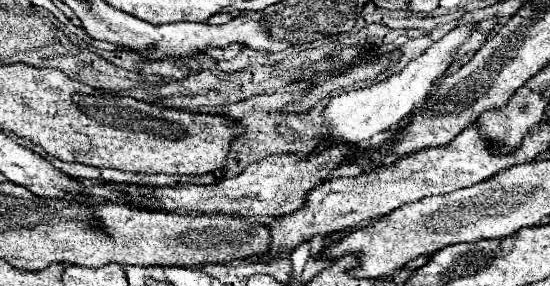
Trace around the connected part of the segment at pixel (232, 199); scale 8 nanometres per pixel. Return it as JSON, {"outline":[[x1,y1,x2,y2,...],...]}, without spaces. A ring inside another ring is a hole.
{"outline":[[328,146,316,156,298,158,294,154,274,154,256,164,246,166,236,178,216,182,210,186,176,186,176,188,152,188,152,186,126,186,128,194,134,200,140,200,142,206,154,210,172,210,172,212,238,212,242,216,278,216,288,214,304,204,306,194,316,188,332,168,340,166,358,146]]}

